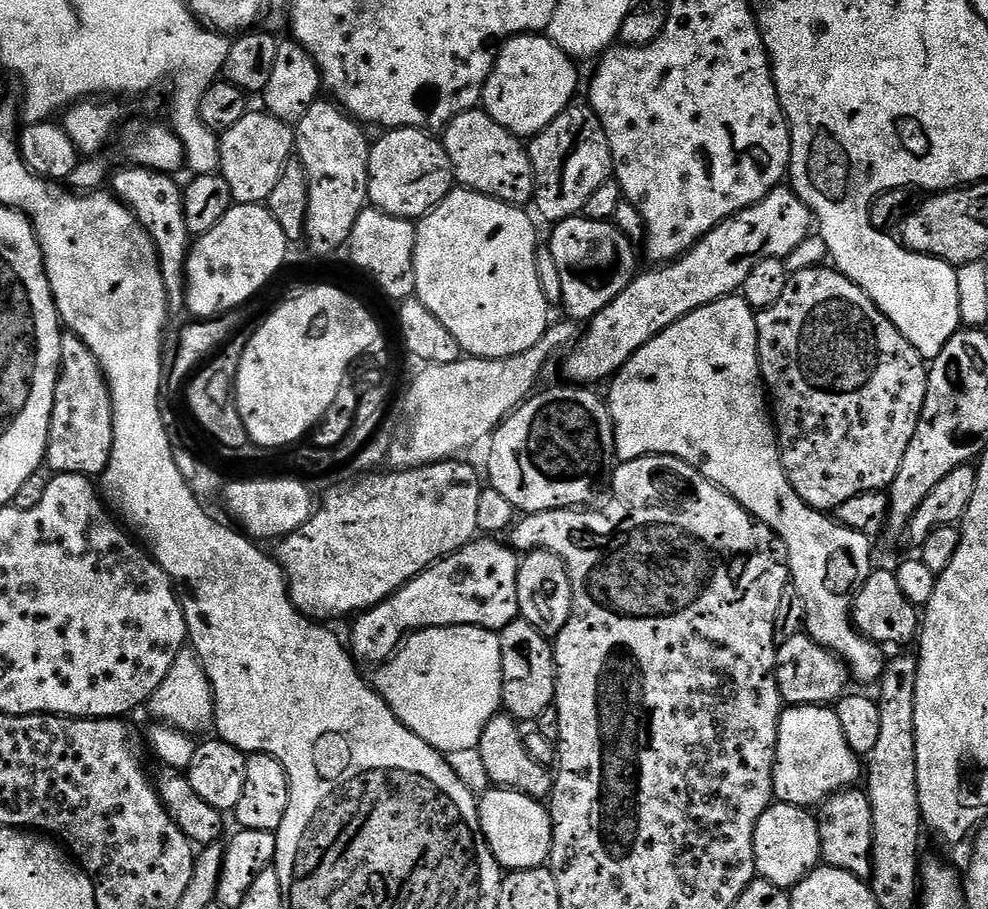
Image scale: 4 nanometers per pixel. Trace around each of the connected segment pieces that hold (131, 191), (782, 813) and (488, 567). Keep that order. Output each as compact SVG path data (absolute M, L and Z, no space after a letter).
M135 166L125 167L125 172L120 172L111 177L110 188L117 200L123 202L127 208L132 209L132 215L136 223L144 227L152 236L156 249L160 255L160 269L164 285L168 291L168 302L173 309L183 309L186 304L186 281L184 279L184 268L188 265L188 250L190 247L190 233L186 226L186 214L184 213L184 194L181 185L175 184L171 175L163 172L154 172L151 168L138 168Z
M774 802L764 811L762 818L758 818L758 826L754 830L754 858L756 859L757 873L763 879L774 882L774 886L790 890L803 876L808 875L821 863L820 826L817 817L807 808Z
M473 539L472 543L464 548L451 552L437 564L431 564L425 572L415 576L408 584L403 584L393 596L387 596L380 604L375 604L373 608L367 608L365 612L359 613L351 621L353 624L350 651L353 657L361 665L379 666L393 656L406 637L417 629L449 628L459 624L469 624L479 628L489 628L499 634L503 628L510 626L510 622L521 619L518 606L518 570L521 557L507 543L499 544L496 540L499 539Z

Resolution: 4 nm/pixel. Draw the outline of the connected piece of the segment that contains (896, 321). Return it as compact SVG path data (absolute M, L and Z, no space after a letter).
M868 229L868 280L859 281L865 292L882 310L882 314L918 350L926 362L934 361L950 342L955 332L961 331L958 310L958 278L952 265L923 256L904 247L895 235Z

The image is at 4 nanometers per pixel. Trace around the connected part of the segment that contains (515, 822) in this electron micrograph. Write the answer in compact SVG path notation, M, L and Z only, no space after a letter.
M489 787L478 800L482 834L496 863L508 872L543 868L552 854L552 813L541 801L509 788Z

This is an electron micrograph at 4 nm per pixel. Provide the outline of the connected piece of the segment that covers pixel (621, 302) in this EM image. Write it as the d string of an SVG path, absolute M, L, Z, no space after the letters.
M781 186L771 192L764 200L759 200L754 206L736 212L728 220L722 221L716 228L711 228L696 245L670 264L649 267L649 272L641 271L632 277L632 281L606 306L599 314L587 321L585 330L576 343L568 349L564 360L565 381L576 386L596 386L599 380L611 381L620 371L620 367L632 357L635 352L642 350L646 342L650 342L662 330L666 330L674 322L678 322L686 314L706 306L710 302L731 296L743 289L746 278L750 278L750 270L758 266L758 262L766 262L766 258L778 258L782 261L789 259L791 252L796 252L804 244L804 239L814 232L814 217L808 208L793 192L791 187Z

